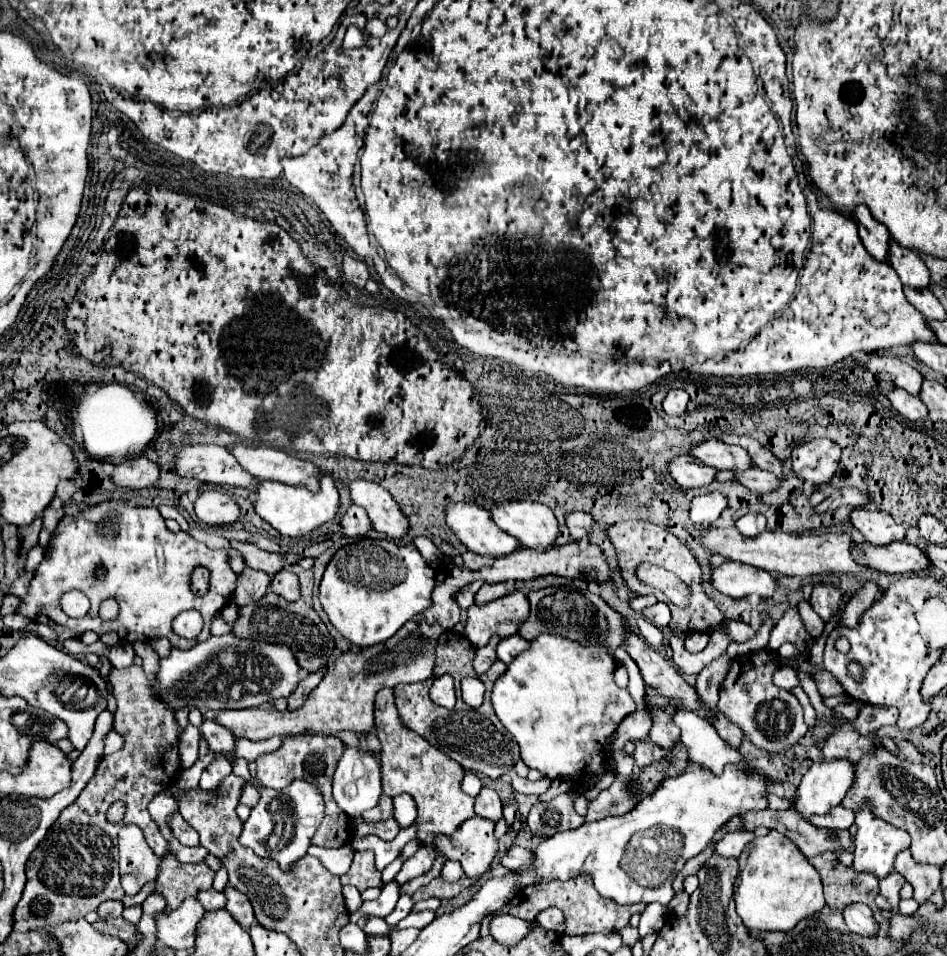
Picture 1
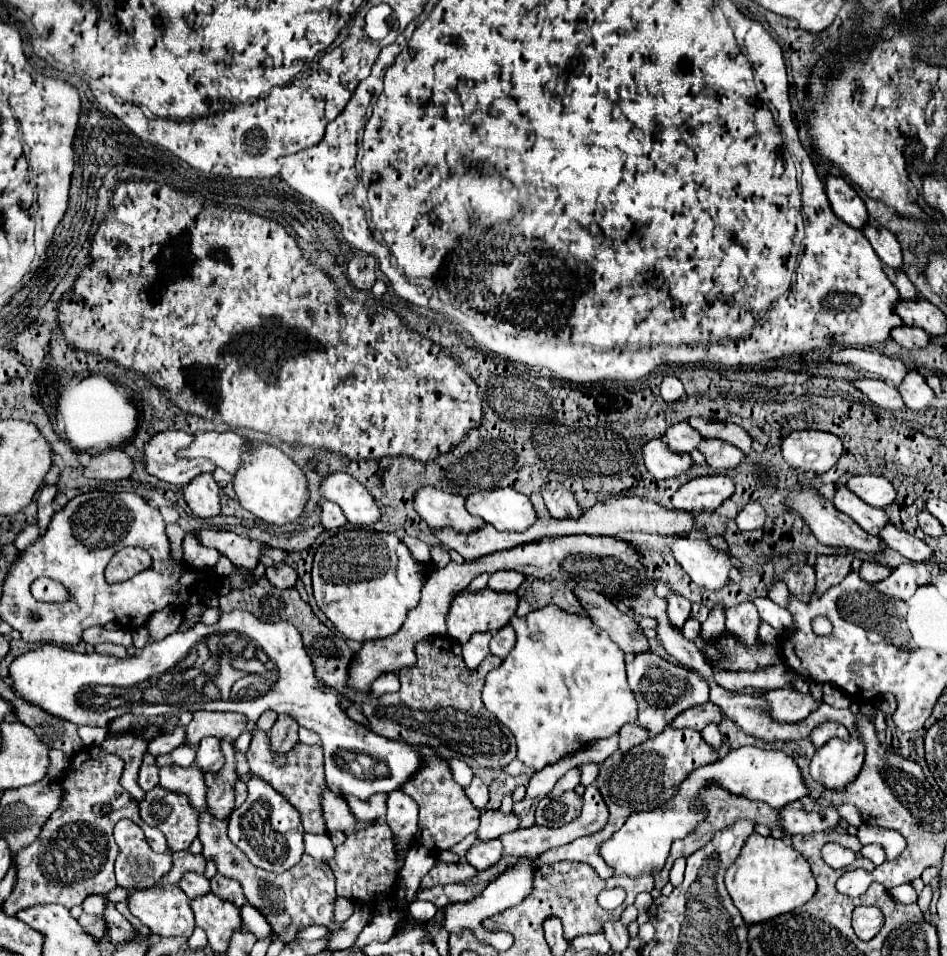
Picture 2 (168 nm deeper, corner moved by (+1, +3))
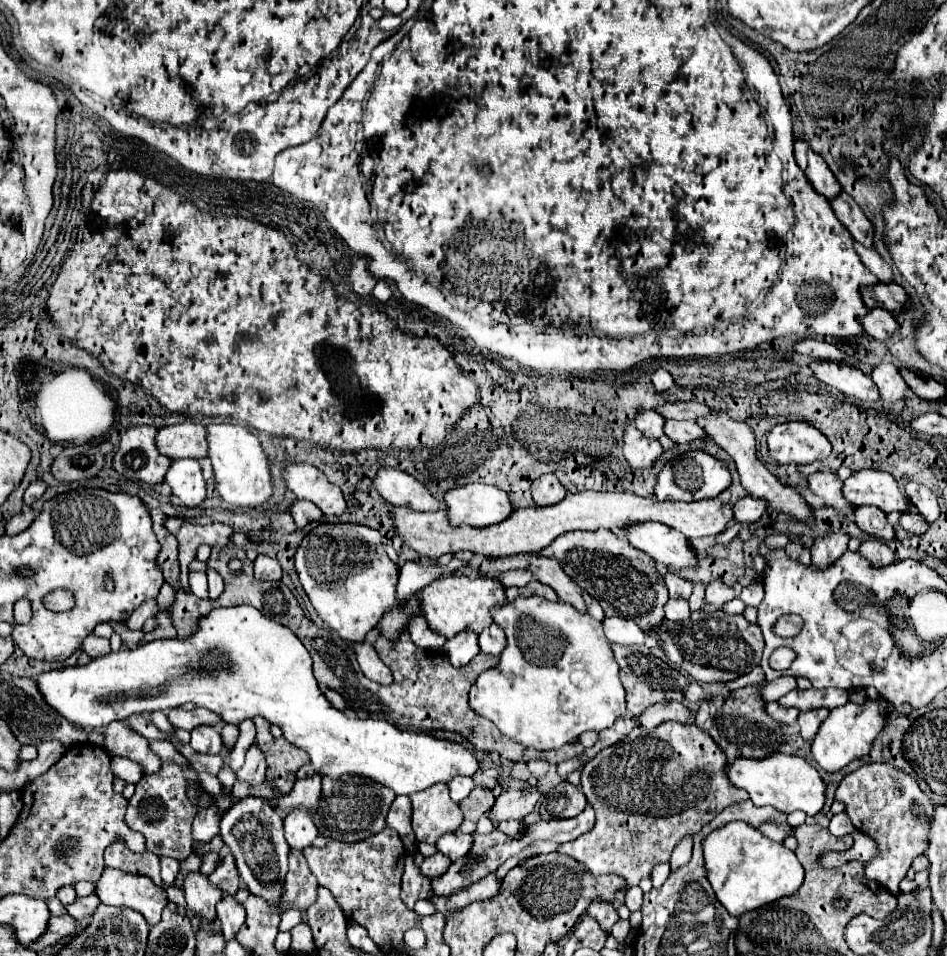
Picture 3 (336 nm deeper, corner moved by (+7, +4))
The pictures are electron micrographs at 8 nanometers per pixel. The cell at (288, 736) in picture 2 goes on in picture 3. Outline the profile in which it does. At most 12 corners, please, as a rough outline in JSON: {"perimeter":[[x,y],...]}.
{"perimeter":[[251,745],[237,771],[247,783],[261,783],[267,773],[265,753]]}

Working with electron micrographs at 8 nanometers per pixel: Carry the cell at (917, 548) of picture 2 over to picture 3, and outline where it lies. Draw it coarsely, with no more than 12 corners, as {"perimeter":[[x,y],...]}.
{"perimeter":[[857,507],[855,523],[879,541],[895,541],[895,529],[877,507]]}

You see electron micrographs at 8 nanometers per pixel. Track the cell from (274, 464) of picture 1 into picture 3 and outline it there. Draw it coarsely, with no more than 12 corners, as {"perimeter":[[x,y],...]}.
{"perimeter":[[159,429],[157,449],[171,459],[205,459],[207,429]]}

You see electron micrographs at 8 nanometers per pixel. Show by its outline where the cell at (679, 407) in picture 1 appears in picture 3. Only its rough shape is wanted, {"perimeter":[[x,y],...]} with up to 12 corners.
{"perimeter":[[665,369],[651,375],[657,391],[667,391],[675,385],[673,377]]}

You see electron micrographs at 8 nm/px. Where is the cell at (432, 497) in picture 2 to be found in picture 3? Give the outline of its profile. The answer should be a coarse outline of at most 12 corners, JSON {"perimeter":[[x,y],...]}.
{"perimeter":[[379,469],[373,481],[395,507],[439,511],[435,499],[415,477]]}

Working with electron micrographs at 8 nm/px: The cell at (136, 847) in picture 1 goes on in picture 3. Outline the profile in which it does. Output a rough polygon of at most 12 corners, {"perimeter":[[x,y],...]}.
{"perimeter":[[123,839],[105,849],[105,865],[163,885],[159,857],[133,853]]}

